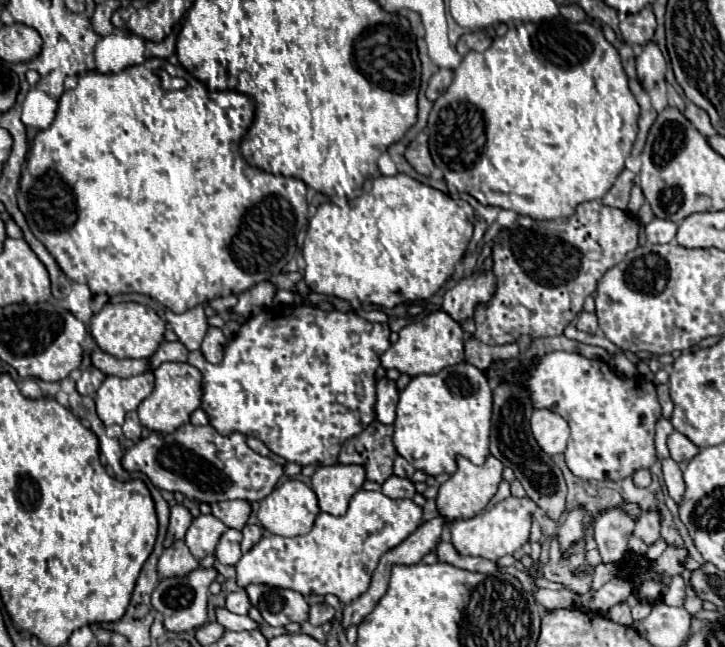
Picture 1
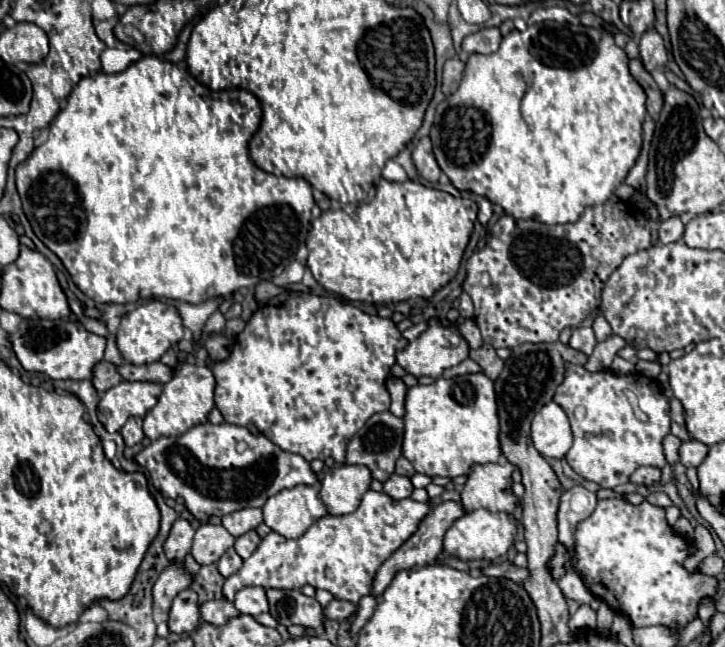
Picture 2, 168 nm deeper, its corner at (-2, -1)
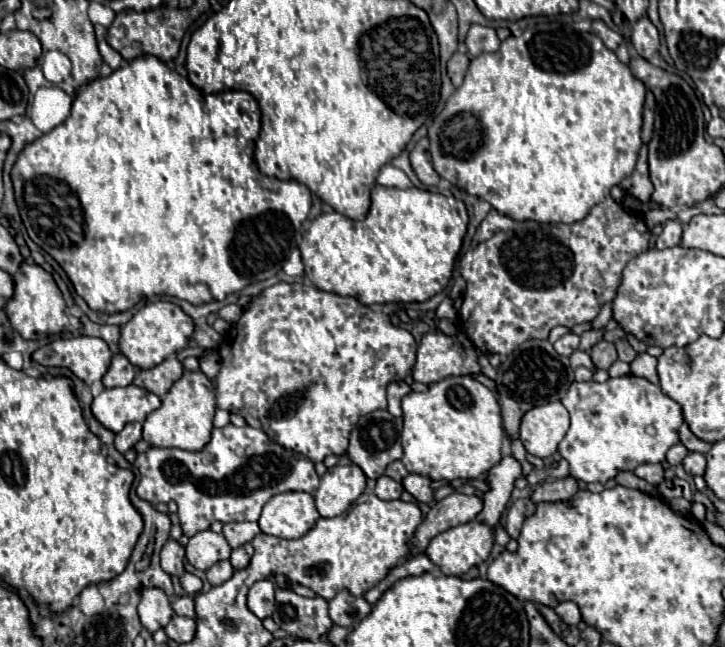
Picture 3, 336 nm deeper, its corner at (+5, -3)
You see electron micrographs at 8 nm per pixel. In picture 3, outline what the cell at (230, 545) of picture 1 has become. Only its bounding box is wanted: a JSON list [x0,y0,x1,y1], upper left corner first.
[207,560,233,586]

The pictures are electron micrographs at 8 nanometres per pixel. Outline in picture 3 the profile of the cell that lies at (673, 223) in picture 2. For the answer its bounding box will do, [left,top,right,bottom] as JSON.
[655,220,683,248]

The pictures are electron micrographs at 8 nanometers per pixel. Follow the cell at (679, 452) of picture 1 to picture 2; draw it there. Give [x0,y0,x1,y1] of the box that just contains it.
[680,440,708,468]

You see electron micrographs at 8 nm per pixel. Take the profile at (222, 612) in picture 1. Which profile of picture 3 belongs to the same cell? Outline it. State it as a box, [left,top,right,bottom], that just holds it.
[171,596,195,618]

